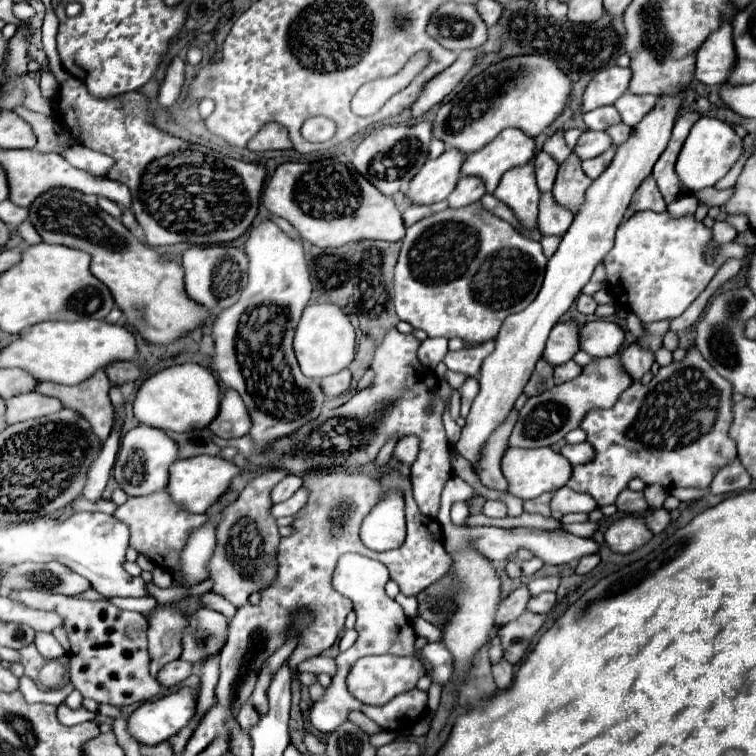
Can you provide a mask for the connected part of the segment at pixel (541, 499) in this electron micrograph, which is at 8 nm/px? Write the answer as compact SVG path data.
M541 494L533 500L523 502L523 510L525 512L533 512L533 514L541 514L541 516L551 517L550 502L553 494Z

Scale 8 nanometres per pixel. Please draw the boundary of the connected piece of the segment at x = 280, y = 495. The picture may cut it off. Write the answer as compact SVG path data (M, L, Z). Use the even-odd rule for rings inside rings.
M287 474L287 476L273 488L273 492L271 492L273 502L285 502L285 500L289 500L289 498L297 492L297 488L299 488L301 484L303 484L303 480L301 480L299 476Z

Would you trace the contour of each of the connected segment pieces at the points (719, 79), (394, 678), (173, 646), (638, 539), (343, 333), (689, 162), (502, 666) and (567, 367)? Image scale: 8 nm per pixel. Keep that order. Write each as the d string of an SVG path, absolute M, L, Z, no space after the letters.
M721 20L719 28L697 50L694 77L705 85L723 84L733 68L735 50L731 38L731 22Z
M385 654L383 656L365 656L353 664L353 668L347 676L347 688L363 704L383 706L397 694L413 690L417 680L423 674L425 674L425 670L423 670L421 662L413 656L389 656L389 654L387 656Z
M177 604L157 606L149 616L149 652L151 674L155 676L167 662L181 656L181 628L185 628L185 616L177 610Z
M625 516L611 522L605 532L605 544L617 554L629 554L653 538L643 516Z
M309 304L303 310L295 332L295 356L301 372L309 378L323 378L345 370L355 358L355 328L343 310L335 304Z
M703 116L691 128L691 132L689 132L681 152L679 152L675 172L689 192L699 192L704 188L715 186L731 170L731 166L737 162L737 158L741 156L741 150L743 150L743 140L735 134L735 130L727 122Z
M501 658L501 660L495 662L495 664L491 664L491 672L493 672L495 684L497 684L499 690L507 688L507 686L511 684L511 680L513 680L513 666L511 666L505 658Z
M573 360L555 366L555 384L563 384L563 382L569 382L569 380L577 378L581 374L581 370L583 368L577 362L573 362Z

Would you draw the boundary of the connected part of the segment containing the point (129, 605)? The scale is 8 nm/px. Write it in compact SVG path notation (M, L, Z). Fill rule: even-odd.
M116 597L112 598L112 604L115 604L117 608L121 608L121 610L137 610L137 612L149 612L149 610L153 610L155 606L157 606L157 602L155 602L155 598L121 598Z

